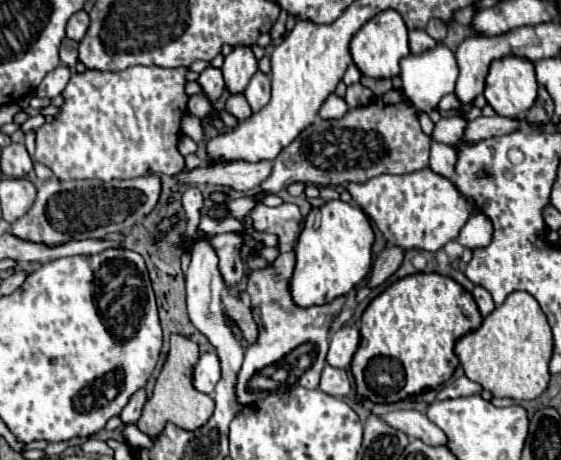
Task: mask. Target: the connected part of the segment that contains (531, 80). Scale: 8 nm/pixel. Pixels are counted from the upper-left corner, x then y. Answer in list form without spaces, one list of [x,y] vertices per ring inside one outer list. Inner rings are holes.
[[[502,57],[492,61],[484,97],[498,115],[522,117],[536,101],[538,82],[534,65],[524,57]]]

